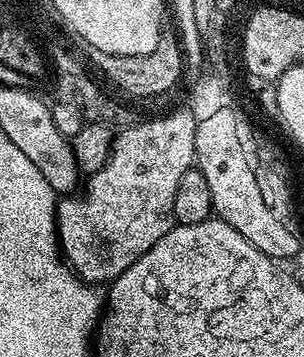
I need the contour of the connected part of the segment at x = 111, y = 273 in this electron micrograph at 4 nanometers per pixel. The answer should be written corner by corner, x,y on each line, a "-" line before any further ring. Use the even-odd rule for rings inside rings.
189,108
173,110
162,118
150,122
137,122
126,125
113,140
113,151
107,164
94,174
88,175
85,191
70,193
57,204
57,236
59,249
70,270
90,284
112,284
119,275
127,272
139,256
143,256
175,223
175,188
183,172
195,166
195,132
198,121

